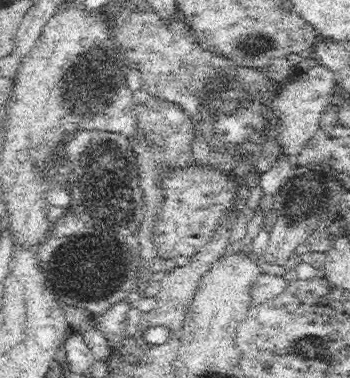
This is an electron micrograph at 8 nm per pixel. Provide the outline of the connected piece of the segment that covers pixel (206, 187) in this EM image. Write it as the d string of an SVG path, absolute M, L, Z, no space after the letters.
M191 164L176 173L167 173L162 184L165 204L156 220L154 236L159 254L164 260L181 255L190 257L213 237L216 225L231 208L235 187L223 176Z

